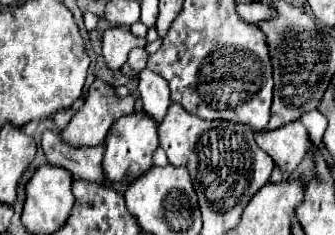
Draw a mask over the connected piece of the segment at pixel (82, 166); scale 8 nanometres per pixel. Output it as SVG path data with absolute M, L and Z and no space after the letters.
M44 130L42 150L50 164L64 166L68 172L72 172L74 180L104 184L104 174L102 174L104 146L74 148L62 140L60 130Z

